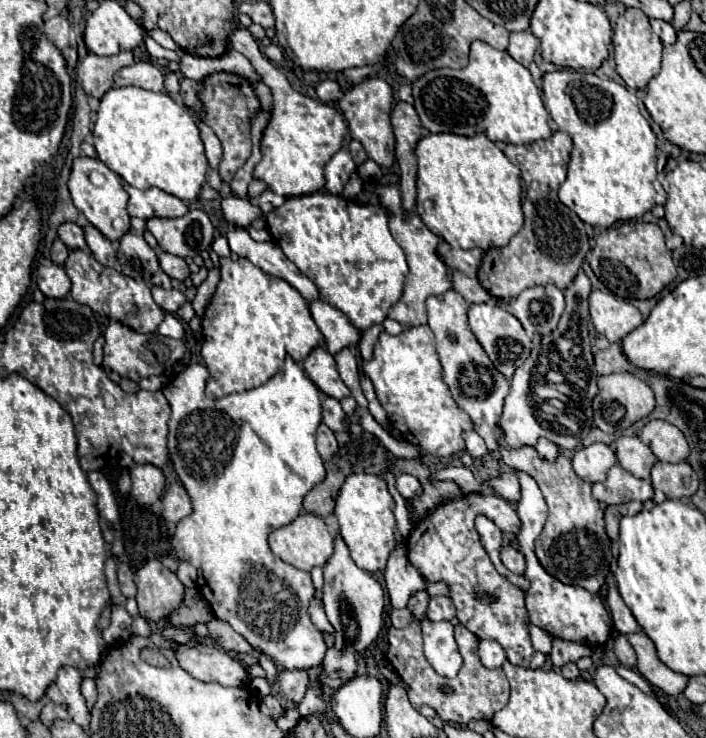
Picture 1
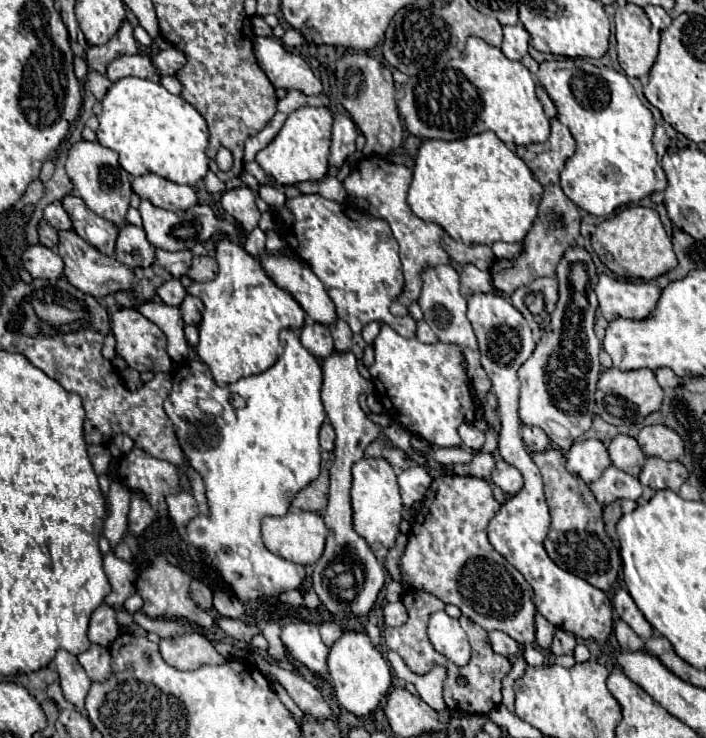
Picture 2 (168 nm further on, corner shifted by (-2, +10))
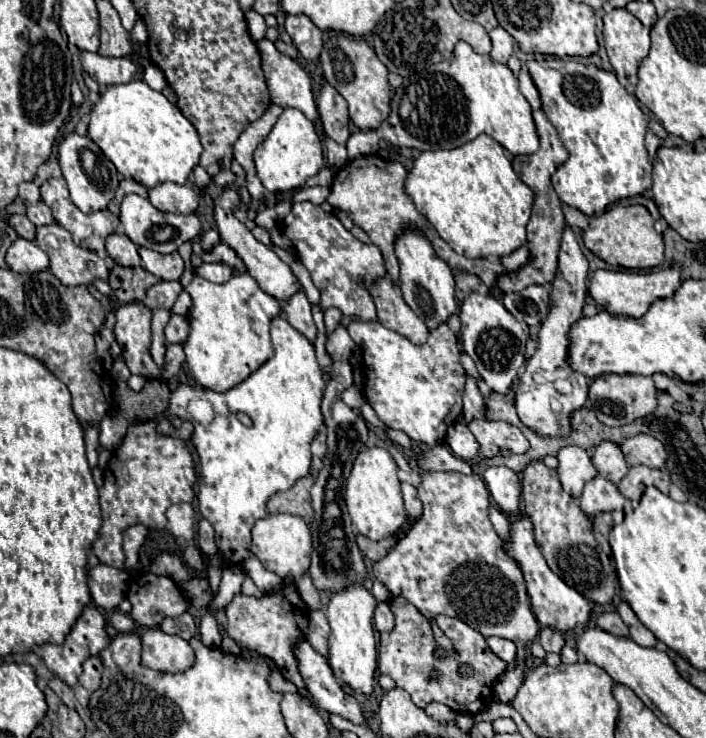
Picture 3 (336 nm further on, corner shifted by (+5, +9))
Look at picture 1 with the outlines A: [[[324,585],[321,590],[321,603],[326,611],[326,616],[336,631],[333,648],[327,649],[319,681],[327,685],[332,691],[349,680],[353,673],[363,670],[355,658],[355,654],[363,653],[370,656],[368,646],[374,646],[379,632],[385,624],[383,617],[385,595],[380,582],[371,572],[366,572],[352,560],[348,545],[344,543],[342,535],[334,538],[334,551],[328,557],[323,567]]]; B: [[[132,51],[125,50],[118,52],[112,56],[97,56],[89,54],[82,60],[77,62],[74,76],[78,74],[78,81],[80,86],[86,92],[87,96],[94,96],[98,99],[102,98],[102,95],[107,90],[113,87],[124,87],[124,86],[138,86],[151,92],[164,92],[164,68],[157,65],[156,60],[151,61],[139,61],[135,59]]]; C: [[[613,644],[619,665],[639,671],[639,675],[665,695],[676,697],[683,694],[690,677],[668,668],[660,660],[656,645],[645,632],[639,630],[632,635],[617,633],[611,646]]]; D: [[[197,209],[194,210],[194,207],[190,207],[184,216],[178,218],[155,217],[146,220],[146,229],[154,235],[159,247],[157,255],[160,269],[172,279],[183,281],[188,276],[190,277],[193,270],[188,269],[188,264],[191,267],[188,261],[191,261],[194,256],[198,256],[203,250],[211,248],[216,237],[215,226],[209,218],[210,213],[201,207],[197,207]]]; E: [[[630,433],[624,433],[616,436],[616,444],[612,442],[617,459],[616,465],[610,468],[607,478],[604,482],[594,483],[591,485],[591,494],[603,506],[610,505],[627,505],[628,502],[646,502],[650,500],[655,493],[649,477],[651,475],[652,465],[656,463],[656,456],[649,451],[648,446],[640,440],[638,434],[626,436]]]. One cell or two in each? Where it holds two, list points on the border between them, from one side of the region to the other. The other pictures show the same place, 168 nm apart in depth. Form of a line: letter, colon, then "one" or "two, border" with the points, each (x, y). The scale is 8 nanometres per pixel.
A: one
B: two, border (136, 60), (129, 65), (121, 67), (112, 76), (113, 86)
C: two, border (627, 635), (627, 639), (635, 652), (636, 669)
D: two, border (159, 250), (179, 255), (188, 260)
E: two, border (616, 463), (636, 477), (648, 480)

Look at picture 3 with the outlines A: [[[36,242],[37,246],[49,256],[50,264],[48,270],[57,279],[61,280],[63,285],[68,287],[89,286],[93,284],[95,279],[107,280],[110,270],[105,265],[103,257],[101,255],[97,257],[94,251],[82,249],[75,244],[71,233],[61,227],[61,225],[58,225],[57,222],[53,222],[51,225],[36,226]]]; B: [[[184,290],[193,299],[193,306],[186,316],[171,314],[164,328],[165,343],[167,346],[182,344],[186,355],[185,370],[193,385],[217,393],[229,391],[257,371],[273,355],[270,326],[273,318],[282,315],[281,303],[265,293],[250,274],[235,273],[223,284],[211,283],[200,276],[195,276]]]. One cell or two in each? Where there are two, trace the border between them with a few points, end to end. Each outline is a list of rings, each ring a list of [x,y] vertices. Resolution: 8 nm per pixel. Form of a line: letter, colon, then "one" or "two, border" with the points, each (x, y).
A: one
B: two, border (186, 315), (188, 332), (182, 344)

